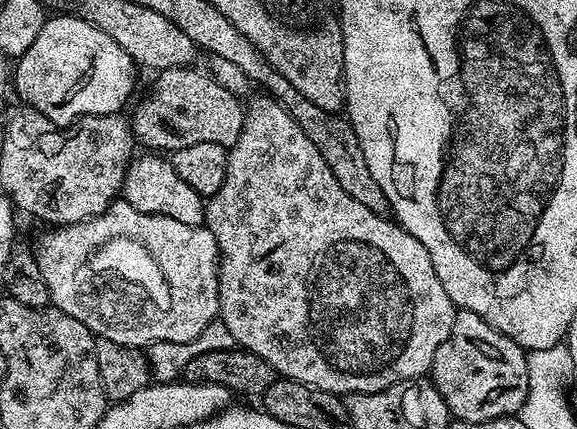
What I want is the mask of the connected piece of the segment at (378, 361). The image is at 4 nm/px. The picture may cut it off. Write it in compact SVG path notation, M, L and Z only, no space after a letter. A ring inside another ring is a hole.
M257 96L250 99L243 116L243 127L237 144L229 147L225 180L213 197L206 199L203 220L209 232L217 240L219 249L219 318L232 333L235 346L261 356L280 378L292 378L306 386L312 386L325 392L333 392L340 396L349 394L372 394L381 392L398 382L410 378L422 378L433 364L433 356L437 356L437 348L445 344L449 332L453 328L456 306L449 300L449 292L441 288L441 280L437 280L437 272L433 272L433 260L429 260L429 252L406 228L398 222L382 214L374 214L365 204L357 204L341 184L337 184L337 176L329 172L329 164L325 164L325 156L317 152L317 144L305 136L299 122L275 98Z

